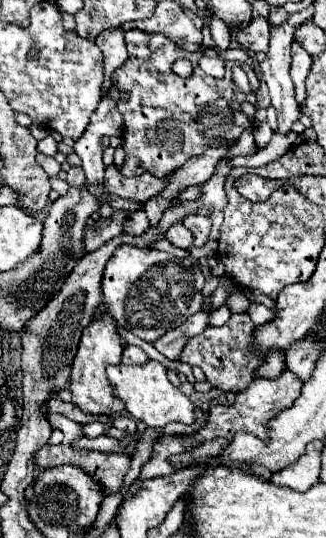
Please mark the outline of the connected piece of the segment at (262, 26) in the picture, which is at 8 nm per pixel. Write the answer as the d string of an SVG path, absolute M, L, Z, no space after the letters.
M253 19L243 31L237 33L237 41L251 51L269 51L269 21Z

